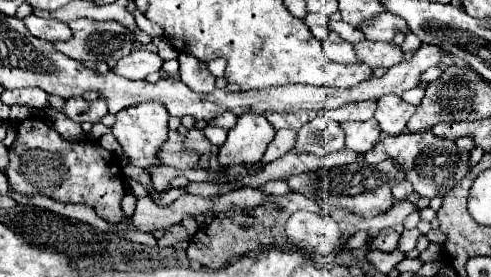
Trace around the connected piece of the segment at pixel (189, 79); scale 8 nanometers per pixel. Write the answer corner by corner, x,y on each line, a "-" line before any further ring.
180,53
178,55
180,61
180,79
196,93
212,93
214,91
214,81
216,77
208,71
208,65
198,61
196,57
188,55
188,53

